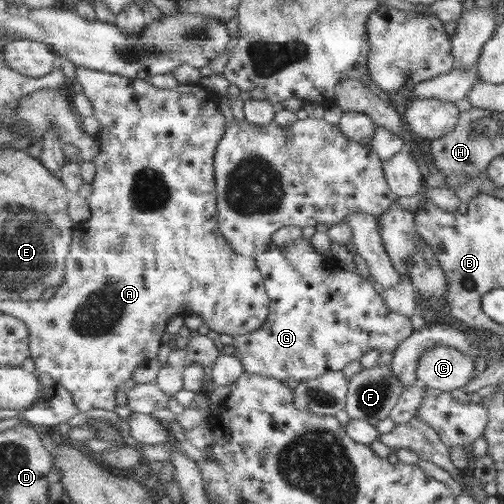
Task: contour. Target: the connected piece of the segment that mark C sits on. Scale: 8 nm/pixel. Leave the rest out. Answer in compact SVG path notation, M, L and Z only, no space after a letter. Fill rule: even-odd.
M435 346L423 352L416 375L428 388L451 392L469 385L475 372L475 357L450 346Z

